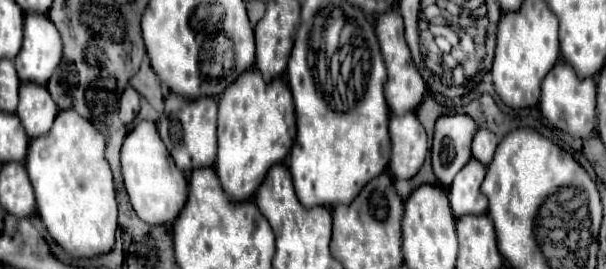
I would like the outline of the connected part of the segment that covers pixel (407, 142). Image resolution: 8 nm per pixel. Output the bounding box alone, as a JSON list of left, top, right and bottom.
[389,112,427,180]

